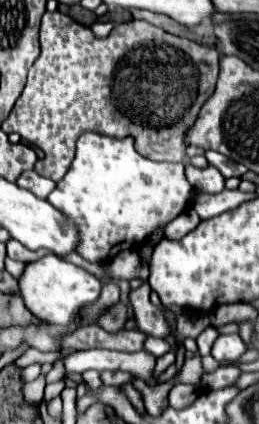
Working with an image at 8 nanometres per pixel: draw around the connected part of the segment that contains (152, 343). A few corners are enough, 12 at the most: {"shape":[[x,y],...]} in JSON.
{"shape":[[148,335],[144,349],[160,357],[170,351],[166,339]]}

